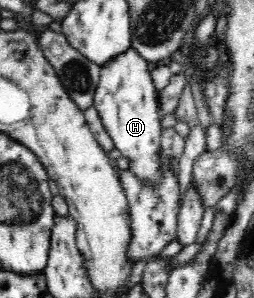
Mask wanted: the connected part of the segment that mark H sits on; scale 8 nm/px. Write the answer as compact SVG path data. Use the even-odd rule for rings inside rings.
M131 45L125 52L111 57L100 66L100 79L95 90L93 106L98 110L99 116L107 132L113 137L113 143L127 160L129 169L137 173L143 181L154 179L156 170L163 159L158 157L160 145L162 116L158 111L158 90L155 88L153 77L151 76L152 64Z

